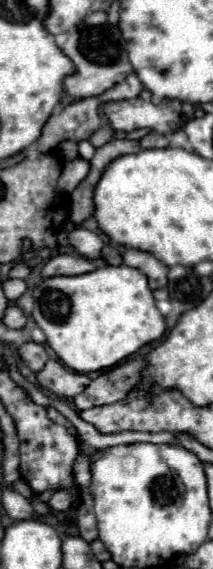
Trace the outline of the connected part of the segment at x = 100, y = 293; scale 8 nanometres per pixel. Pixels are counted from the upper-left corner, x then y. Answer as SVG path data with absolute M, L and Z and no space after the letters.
M104 266L88 272L84 276L52 276L44 278L32 292L36 304L32 318L44 330L48 346L58 354L58 358L72 370L88 374L120 364L130 354L138 352L142 346L160 340L166 331L164 316L156 310L152 290L148 288L146 276L136 268Z

